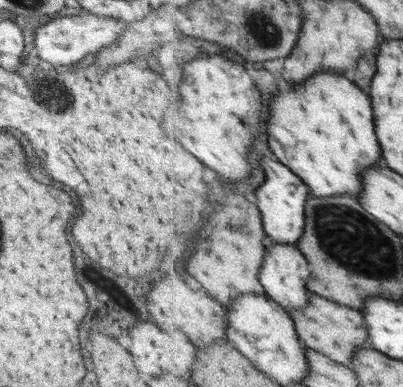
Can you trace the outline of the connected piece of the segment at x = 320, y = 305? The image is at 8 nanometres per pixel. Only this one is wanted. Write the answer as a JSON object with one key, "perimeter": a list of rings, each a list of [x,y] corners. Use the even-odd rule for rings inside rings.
{"perimeter":[[[310,292],[310,304],[300,310],[288,310],[296,323],[302,342],[312,350],[318,350],[328,358],[344,366],[352,367],[356,350],[372,346],[364,315],[350,306],[334,302]]]}

